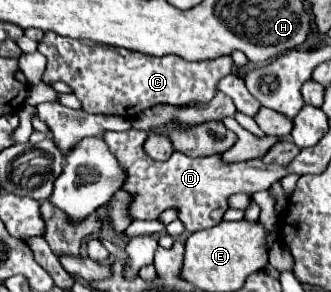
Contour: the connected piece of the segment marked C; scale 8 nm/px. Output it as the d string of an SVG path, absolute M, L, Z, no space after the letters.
M45 32L45 38L39 42L39 52L47 58L47 70L43 74L45 84L61 80L77 94L87 113L115 114L127 120L155 104L183 106L189 102L209 102L217 94L219 80L235 66L231 56L189 62L179 56L149 56L109 44L83 44L53 32Z

